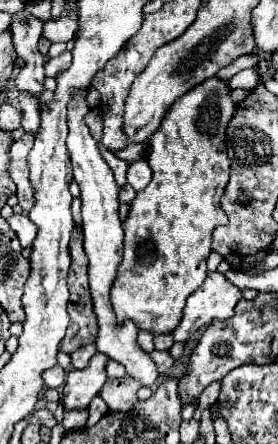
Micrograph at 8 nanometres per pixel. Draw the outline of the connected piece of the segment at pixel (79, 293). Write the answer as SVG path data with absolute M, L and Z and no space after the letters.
M75 227L71 233L71 241L69 241L69 255L71 255L71 269L69 269L69 293L71 299L67 303L67 311L71 317L71 323L67 327L67 335L63 337L63 341L59 343L59 349L63 353L73 353L75 349L87 345L87 343L95 343L97 341L97 333L99 333L99 325L97 325L97 315L93 311L93 299L91 299L91 291L89 291L89 277L87 277L87 255L83 251L83 229Z

